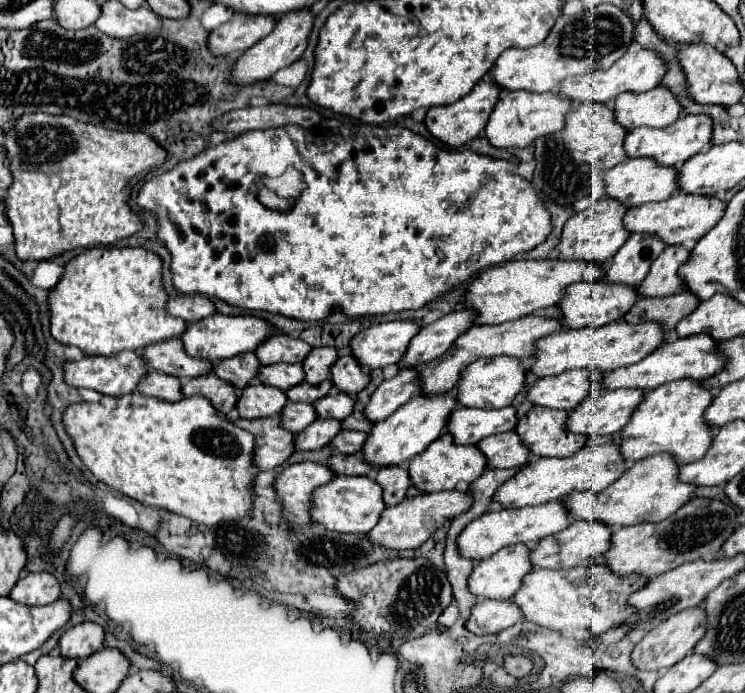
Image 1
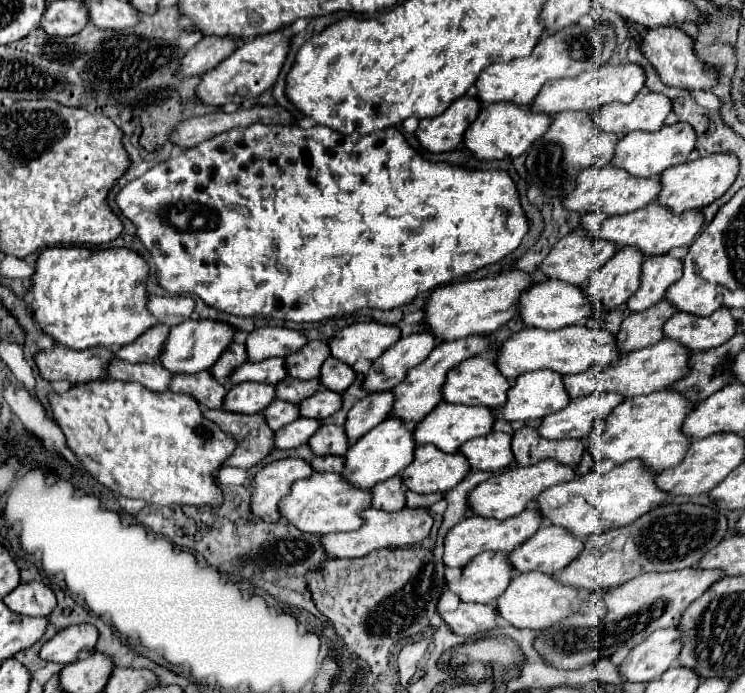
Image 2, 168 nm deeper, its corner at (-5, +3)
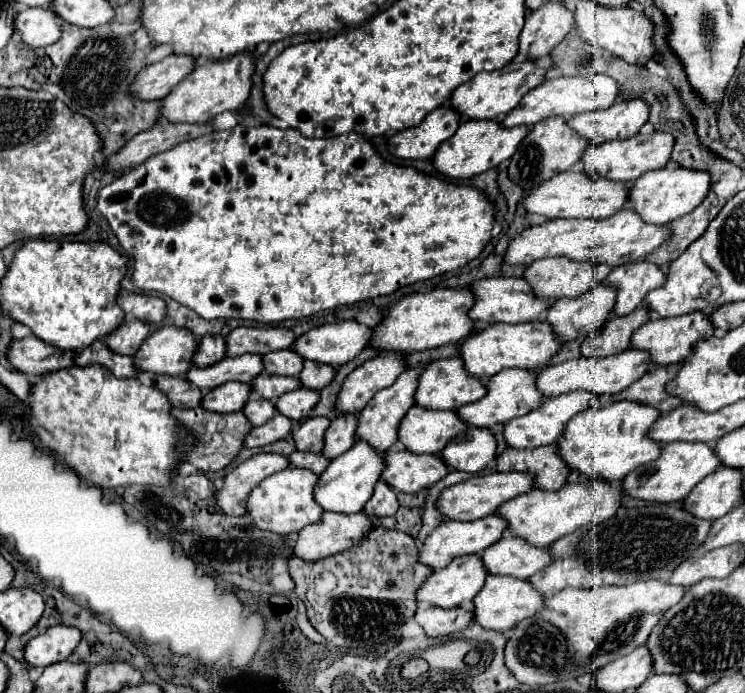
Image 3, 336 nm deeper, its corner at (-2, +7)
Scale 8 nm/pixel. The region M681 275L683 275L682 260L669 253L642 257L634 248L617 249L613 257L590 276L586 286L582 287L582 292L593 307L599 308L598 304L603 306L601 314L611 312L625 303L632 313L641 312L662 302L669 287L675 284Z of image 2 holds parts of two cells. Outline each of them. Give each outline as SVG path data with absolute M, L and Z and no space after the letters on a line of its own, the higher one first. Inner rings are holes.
M634 248L617 249L617 252L609 259L600 270L596 270L590 276L585 287L582 287L582 292L596 309L599 308L598 304L603 306L601 314L605 314L619 308L625 304L628 298L639 289L640 285L640 265L644 257L640 255Z
M665 254L644 257L640 265L639 289L628 298L626 304L632 313L647 310L650 306L662 302L665 293L676 280L683 275L681 259Z

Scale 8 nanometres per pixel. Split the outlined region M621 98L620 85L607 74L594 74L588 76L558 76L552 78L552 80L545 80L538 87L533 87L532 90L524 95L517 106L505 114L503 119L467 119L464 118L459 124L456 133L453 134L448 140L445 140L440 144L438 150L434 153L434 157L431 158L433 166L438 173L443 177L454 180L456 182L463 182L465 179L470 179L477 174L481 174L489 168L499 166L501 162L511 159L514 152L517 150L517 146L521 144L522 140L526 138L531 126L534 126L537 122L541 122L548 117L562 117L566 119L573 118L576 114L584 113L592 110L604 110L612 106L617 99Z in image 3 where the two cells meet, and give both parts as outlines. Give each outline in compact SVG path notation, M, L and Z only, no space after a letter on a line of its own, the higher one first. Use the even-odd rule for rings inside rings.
M607 74L588 76L558 76L552 80L545 80L538 87L524 95L517 106L505 114L501 119L502 128L513 129L516 126L534 126L548 117L573 118L576 114L592 110L604 110L612 106L621 98L620 85Z
M467 119L459 124L456 133L440 144L431 158L433 166L443 177L463 182L489 168L499 166L501 162L511 159L517 146L526 138L531 127L516 126L513 129L502 128L501 119Z

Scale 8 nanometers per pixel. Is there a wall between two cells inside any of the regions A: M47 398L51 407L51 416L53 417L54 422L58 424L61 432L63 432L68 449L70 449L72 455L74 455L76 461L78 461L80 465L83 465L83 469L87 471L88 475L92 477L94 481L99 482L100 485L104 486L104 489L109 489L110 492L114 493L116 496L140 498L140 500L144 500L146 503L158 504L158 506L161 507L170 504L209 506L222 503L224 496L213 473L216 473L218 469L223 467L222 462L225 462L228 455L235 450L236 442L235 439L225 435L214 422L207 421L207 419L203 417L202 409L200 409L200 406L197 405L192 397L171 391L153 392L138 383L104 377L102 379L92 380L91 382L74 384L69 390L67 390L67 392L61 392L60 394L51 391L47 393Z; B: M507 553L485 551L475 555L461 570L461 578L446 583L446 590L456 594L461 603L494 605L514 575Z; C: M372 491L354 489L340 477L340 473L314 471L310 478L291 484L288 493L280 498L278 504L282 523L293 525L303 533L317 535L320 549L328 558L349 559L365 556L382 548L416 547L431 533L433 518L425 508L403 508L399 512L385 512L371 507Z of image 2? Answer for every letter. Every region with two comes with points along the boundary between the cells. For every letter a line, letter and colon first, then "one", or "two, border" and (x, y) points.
A: one
B: one
C: two, border (370, 507), (367, 506), (359, 513), (362, 523), (357, 529), (323, 533), (317, 536)

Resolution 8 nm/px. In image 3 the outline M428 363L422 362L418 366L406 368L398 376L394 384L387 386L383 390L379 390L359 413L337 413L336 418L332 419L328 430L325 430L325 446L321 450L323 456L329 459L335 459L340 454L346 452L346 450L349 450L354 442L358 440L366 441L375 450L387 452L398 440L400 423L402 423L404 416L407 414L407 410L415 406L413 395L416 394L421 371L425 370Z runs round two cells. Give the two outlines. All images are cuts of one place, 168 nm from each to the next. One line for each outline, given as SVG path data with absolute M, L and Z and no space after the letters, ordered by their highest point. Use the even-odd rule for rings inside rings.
M422 362L418 366L406 368L396 382L387 386L383 390L379 390L372 400L368 402L365 408L357 413L357 430L355 439L366 441L375 450L387 452L388 449L398 440L398 431L400 423L407 414L407 410L415 406L413 395L416 394L418 380L421 376L421 371L425 370L429 362Z
M337 413L328 430L325 430L325 446L321 453L329 459L335 459L353 446L357 430L357 413Z

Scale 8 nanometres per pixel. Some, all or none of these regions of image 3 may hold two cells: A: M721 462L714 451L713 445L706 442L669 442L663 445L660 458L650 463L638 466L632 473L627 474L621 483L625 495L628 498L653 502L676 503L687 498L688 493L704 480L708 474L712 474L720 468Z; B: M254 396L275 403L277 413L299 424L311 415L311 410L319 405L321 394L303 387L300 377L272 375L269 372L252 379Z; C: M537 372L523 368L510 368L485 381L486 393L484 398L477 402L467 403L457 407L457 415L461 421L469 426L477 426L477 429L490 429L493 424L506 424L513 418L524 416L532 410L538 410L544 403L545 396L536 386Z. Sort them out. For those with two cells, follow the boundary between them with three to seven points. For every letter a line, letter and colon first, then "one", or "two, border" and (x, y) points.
A: one
B: two, border (302, 387), (284, 393), (274, 402)
C: one

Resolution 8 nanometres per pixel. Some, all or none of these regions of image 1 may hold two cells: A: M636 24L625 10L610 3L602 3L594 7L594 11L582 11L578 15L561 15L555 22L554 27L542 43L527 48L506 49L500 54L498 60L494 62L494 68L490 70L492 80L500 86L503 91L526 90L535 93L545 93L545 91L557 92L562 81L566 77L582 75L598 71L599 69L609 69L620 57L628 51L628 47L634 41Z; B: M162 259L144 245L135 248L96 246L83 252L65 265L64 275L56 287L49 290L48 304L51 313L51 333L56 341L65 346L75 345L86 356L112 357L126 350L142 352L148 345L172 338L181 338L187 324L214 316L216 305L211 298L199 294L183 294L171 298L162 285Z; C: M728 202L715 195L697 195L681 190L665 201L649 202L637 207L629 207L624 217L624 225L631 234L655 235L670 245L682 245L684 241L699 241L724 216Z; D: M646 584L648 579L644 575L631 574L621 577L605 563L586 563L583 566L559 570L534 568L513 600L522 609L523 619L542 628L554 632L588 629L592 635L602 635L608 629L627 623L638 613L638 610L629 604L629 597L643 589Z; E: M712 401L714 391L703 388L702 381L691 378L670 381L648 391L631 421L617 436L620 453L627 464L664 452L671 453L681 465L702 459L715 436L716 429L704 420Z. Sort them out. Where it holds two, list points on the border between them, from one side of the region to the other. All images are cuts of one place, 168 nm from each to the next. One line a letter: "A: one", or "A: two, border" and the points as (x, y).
A: one
B: two, border (170, 297), (166, 308), (175, 316), (180, 316), (187, 323)
C: one
D: one
E: one

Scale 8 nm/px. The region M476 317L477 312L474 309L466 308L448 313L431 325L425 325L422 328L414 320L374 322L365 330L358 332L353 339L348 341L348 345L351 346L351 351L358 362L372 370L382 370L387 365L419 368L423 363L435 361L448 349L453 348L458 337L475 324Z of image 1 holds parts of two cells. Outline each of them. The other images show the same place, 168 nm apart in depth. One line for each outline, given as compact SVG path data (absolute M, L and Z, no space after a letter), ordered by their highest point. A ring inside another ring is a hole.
M466 308L440 317L431 325L423 326L410 342L405 357L398 363L400 368L419 368L423 363L435 361L453 348L458 337L475 324L477 312Z
M414 320L374 322L358 332L348 345L361 365L382 370L387 365L398 365L402 361L420 329Z

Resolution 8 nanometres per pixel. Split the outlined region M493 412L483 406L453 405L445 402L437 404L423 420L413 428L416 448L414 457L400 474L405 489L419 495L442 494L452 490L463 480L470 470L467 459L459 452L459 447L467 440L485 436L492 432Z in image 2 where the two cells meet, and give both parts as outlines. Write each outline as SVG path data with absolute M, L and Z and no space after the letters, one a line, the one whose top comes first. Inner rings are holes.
M441 402L415 425L412 437L416 445L433 445L444 453L455 453L467 440L492 432L493 423L493 412L486 407Z
M416 445L413 459L400 477L410 492L434 495L452 490L470 470L459 451L444 453L433 445Z

